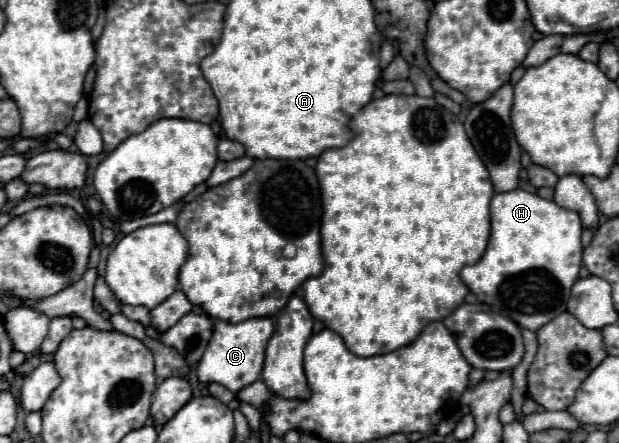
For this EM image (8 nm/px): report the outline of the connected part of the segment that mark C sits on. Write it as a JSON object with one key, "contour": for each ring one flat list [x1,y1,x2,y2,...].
{"contour":[[271,317,247,319,241,323,227,323,227,321,215,319,215,329,213,329,211,341,207,345,207,351,203,353,201,361,195,367,199,381,219,383,233,393,255,383,263,371,265,347,267,347,267,341,269,341,273,329,275,329,275,321]]}

